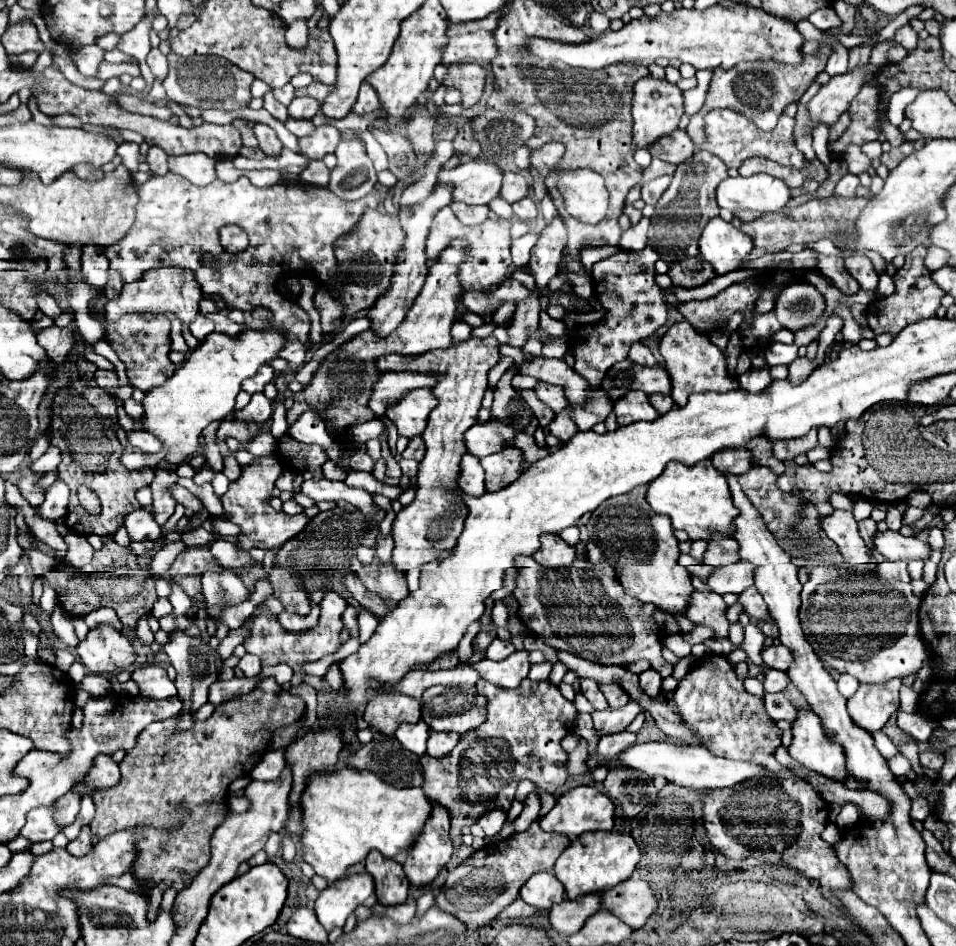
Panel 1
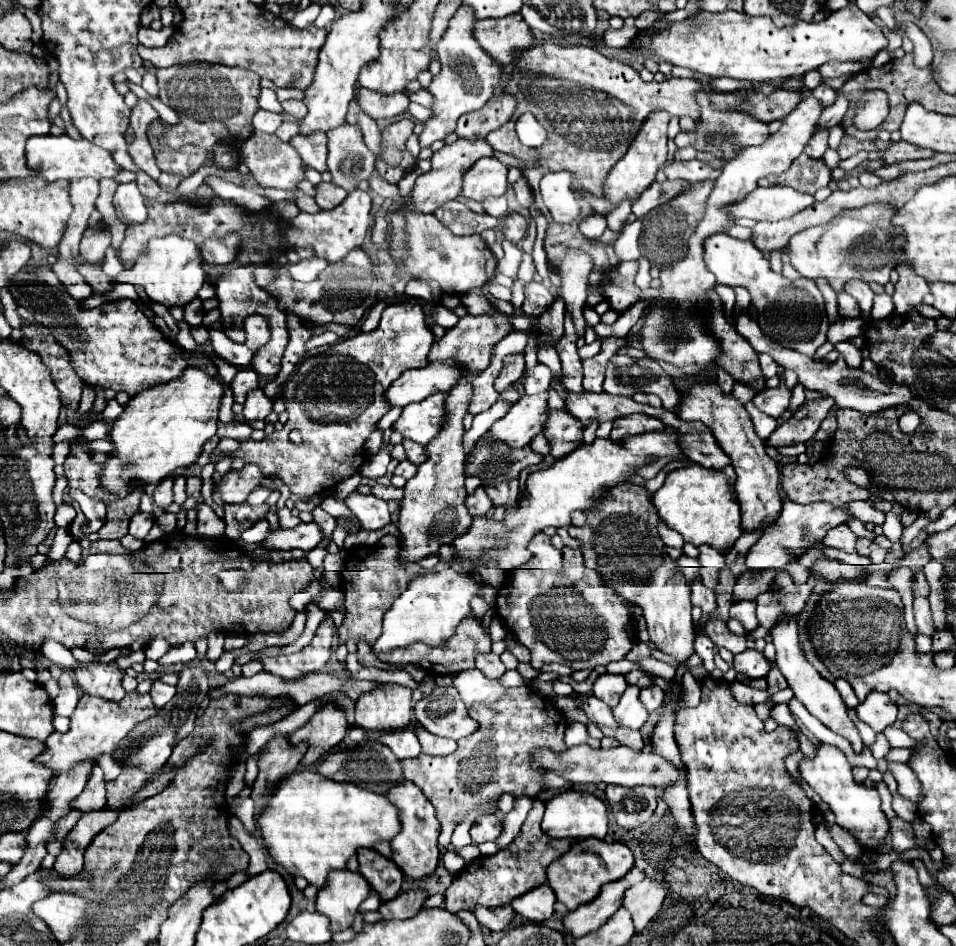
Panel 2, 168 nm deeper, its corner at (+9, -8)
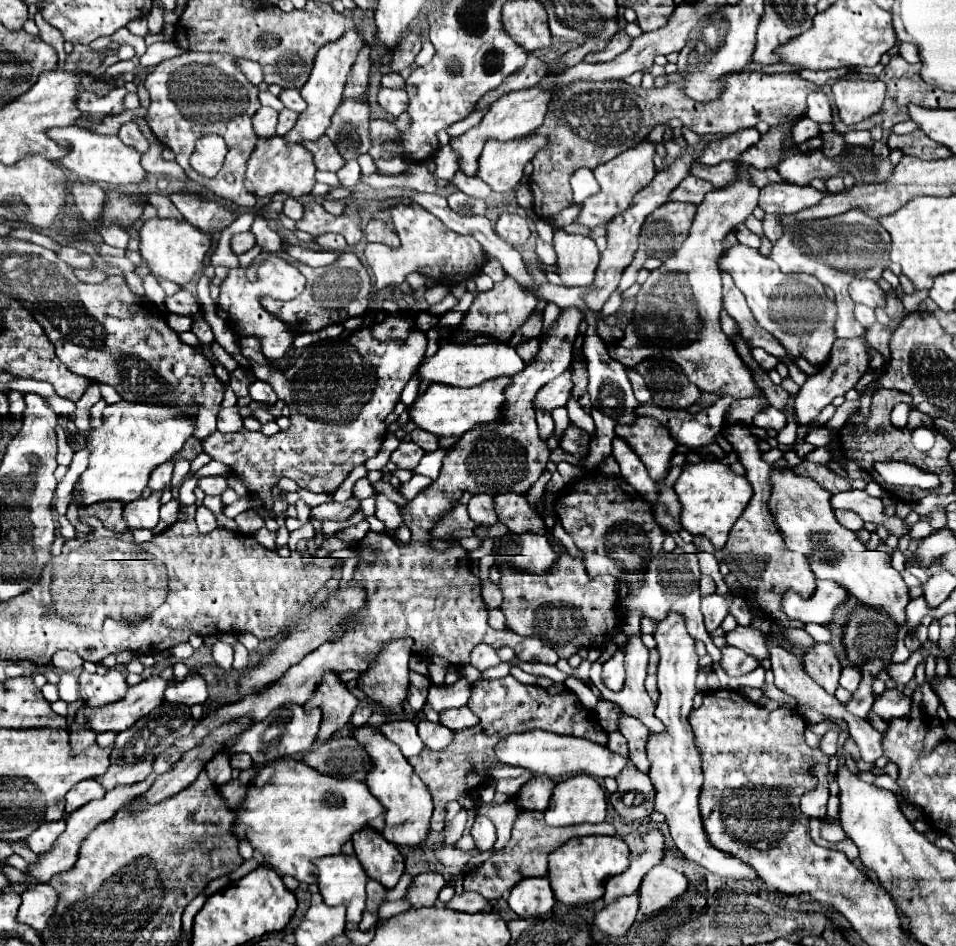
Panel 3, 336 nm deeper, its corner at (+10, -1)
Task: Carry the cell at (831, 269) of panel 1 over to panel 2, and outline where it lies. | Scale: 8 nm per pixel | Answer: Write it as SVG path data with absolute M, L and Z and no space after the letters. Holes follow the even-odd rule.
M838 292L838 312L844 318L856 318L860 316L860 308L856 306L856 300L848 292Z

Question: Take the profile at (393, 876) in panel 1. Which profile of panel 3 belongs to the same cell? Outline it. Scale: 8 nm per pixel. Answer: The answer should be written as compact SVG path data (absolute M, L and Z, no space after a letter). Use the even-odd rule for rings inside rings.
M363 827L353 835L351 841L365 873L387 889L393 889L405 871L403 855L397 845L383 839L383 835L373 827Z

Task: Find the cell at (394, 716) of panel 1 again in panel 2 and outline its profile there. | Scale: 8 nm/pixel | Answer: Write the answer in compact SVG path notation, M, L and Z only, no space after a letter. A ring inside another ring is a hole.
M386 684L356 702L356 726L362 730L394 732L404 730L412 722L412 690Z

